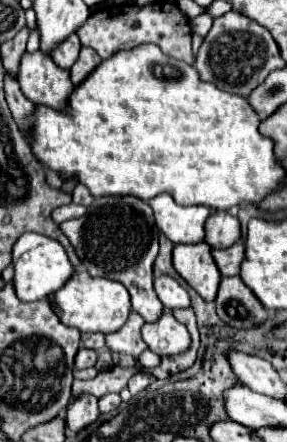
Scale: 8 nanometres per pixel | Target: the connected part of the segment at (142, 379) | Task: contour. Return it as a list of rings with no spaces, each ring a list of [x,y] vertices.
[[[137,373],[137,375],[133,375],[131,379],[129,379],[129,391],[131,391],[131,395],[137,395],[139,391],[143,391],[149,383],[153,383],[155,381],[155,377],[153,375],[147,375],[147,373]]]

